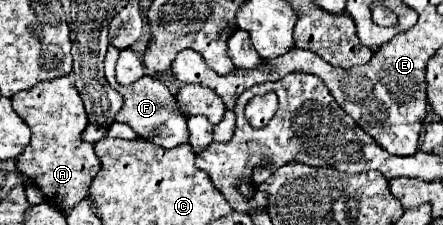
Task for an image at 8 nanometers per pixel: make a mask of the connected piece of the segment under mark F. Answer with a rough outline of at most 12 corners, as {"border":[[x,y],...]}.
{"border":[[108,48],[104,73],[122,94],[116,114],[140,138],[164,148],[189,139],[186,117],[154,76],[116,82],[120,50]]}

